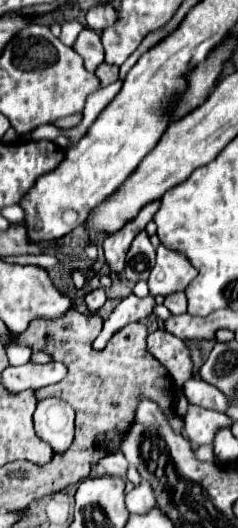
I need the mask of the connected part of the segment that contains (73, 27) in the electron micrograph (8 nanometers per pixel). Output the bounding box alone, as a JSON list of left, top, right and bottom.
[61,20,85,46]

